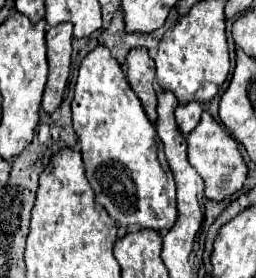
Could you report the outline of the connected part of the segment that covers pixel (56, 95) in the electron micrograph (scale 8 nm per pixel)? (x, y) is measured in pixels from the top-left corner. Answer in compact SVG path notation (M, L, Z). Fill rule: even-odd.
M61 23L49 27L45 33L47 41L47 61L49 61L49 79L45 85L41 109L45 113L53 113L63 101L63 89L71 71L71 41L73 41L73 25Z

